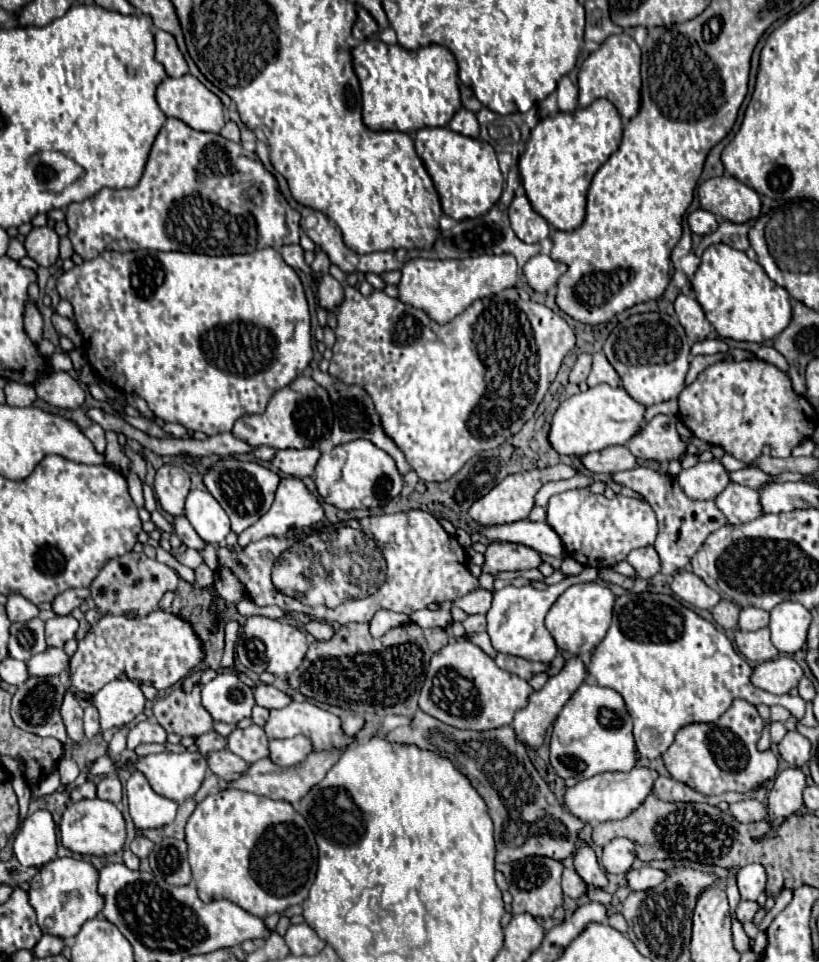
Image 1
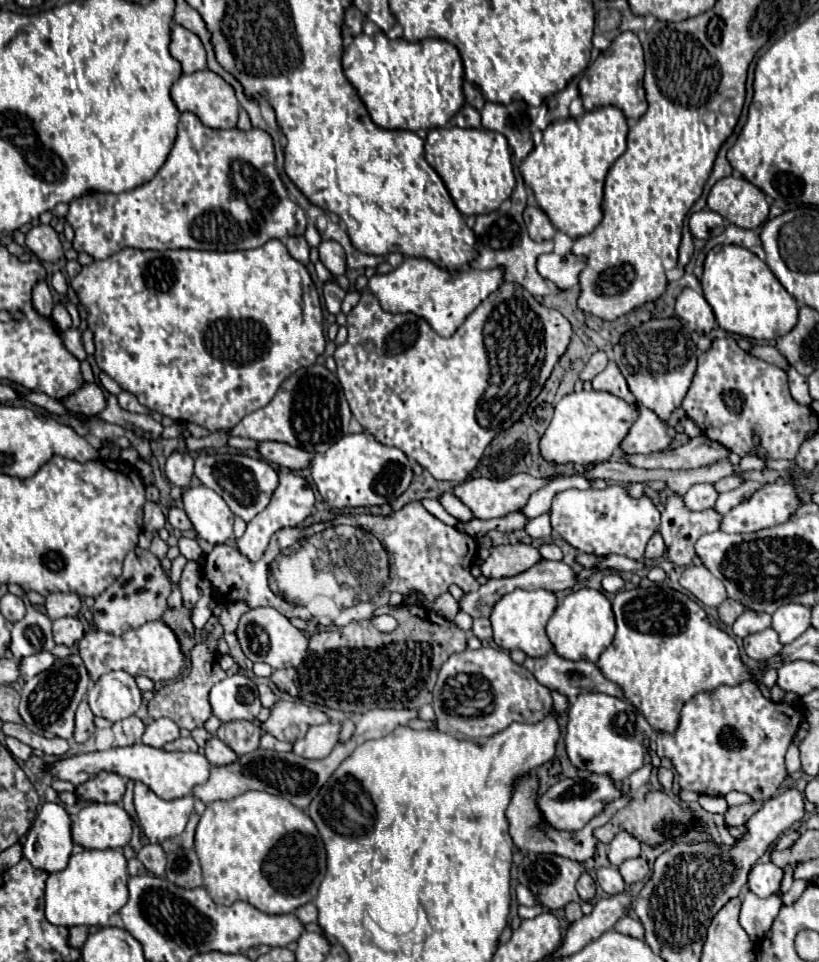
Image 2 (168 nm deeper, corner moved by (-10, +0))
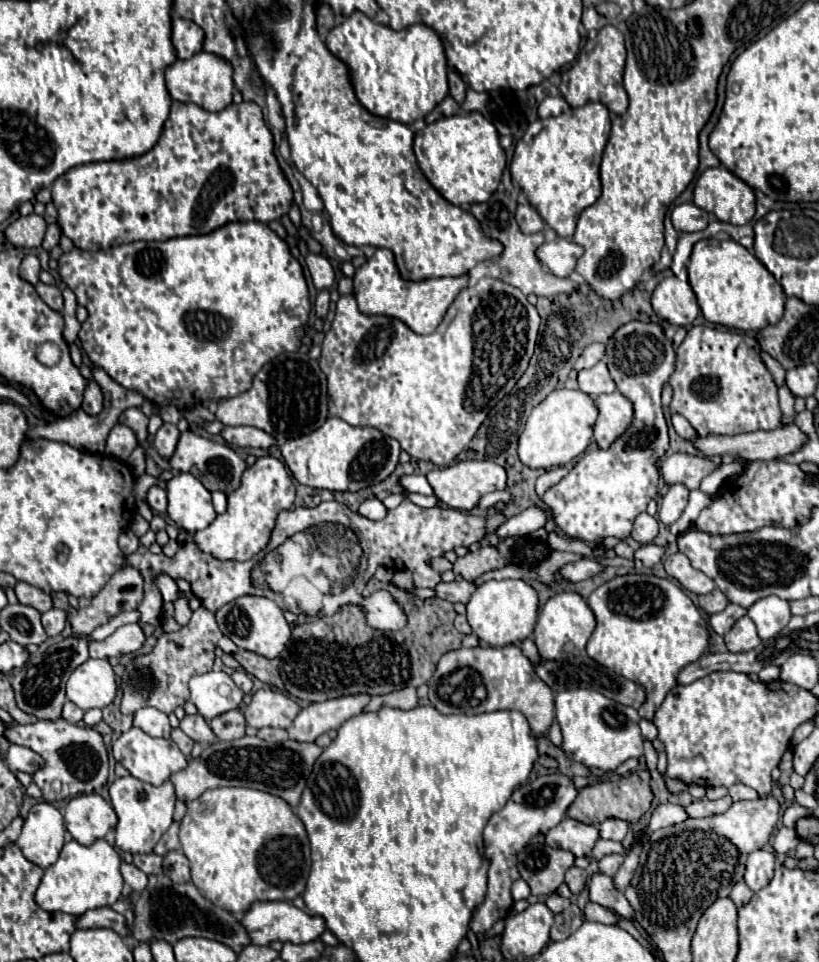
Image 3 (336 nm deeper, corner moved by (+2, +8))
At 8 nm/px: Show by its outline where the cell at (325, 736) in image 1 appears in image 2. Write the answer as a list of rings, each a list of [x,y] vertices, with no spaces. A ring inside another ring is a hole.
[[[281,700],[271,708],[271,716],[267,722],[263,722],[263,728],[277,740],[295,742],[297,738],[303,738],[311,726],[325,722],[329,722],[329,716],[325,712],[301,702]]]

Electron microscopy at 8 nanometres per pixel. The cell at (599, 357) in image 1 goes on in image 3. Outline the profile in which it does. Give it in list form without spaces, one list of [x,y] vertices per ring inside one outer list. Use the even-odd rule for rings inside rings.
[[[599,362],[593,368],[579,372],[579,388],[589,396],[597,396],[603,392],[611,394],[611,392],[615,392],[615,382],[609,376],[607,366],[603,362]]]

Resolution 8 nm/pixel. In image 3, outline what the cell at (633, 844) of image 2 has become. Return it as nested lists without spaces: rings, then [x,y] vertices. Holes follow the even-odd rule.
[[[609,818],[605,822],[599,824],[599,830],[601,830],[601,838],[605,840],[615,840],[615,842],[621,842],[625,836],[627,836],[627,822],[625,820],[617,820],[617,818]]]

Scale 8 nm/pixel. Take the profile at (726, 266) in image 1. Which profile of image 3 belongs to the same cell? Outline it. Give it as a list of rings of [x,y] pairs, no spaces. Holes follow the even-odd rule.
[[[729,236],[707,238],[695,244],[689,260],[689,284],[697,296],[703,316],[711,324],[743,332],[757,332],[769,324],[777,324],[783,316],[787,296],[781,284],[751,252]]]

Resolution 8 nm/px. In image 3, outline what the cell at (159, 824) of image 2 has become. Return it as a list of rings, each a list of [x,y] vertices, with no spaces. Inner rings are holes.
[[[135,776],[117,778],[109,786],[111,806],[119,818],[115,826],[115,846],[129,854],[151,854],[159,838],[167,832],[173,822],[173,808],[175,808],[175,788],[167,780],[161,786],[145,784]]]

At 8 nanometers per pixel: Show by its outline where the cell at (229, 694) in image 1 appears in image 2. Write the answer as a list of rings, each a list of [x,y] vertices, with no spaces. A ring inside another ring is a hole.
[[[231,674],[225,680],[217,682],[211,688],[209,700],[213,714],[221,722],[231,722],[231,720],[253,722],[261,710],[257,684],[243,674]]]

